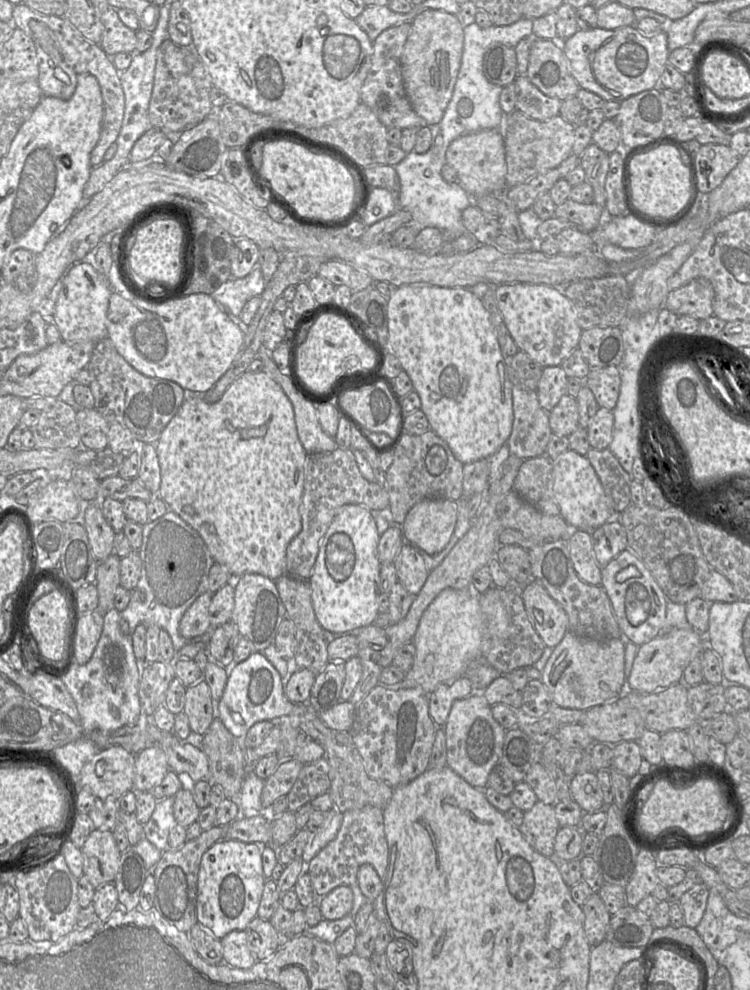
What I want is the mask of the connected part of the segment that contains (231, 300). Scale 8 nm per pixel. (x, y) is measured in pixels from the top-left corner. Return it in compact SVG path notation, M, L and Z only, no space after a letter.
M257 266L243 278L231 278L210 295L217 303L227 307L233 316L239 317L246 302L252 297L261 296L266 284Z

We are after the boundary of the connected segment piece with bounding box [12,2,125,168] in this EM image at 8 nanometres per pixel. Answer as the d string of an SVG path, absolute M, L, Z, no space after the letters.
M21 2L14 5L12 19L13 26L23 30L29 37L32 37L31 21L46 24L57 36L60 51L54 54L55 56L51 56L38 42L38 39L33 40L39 64L38 83L43 96L68 100L76 90L79 74L90 73L97 78L102 92L104 117L100 138L91 153L90 162L92 168L99 166L103 162L107 149L119 136L125 112L125 95L121 85L120 72L114 66L112 57L104 52L100 44L86 39L64 16L44 15Z

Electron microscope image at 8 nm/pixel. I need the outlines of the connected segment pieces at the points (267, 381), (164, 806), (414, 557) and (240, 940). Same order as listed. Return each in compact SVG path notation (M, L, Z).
M246 371L227 388L223 396L215 403L206 402L203 395L187 395L176 415L162 431L155 447L161 474L158 497L166 503L168 510L176 513L199 534L209 549L214 562L227 567L232 577L235 578L243 574L253 573L276 581L286 573L287 546L302 527L300 504L308 453L298 437L293 405L275 380L263 371L257 373Z
M173 797L158 800L155 809L147 823L143 825L144 838L157 849L168 849L168 835L177 824L173 814Z
M408 542L401 546L394 561L398 582L413 596L423 587L429 571L418 549Z
M245 930L231 931L220 941L223 962L229 966L248 969L258 961L249 948L248 935Z

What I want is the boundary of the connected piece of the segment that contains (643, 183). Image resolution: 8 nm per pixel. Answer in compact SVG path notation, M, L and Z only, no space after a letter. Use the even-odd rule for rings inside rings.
M670 145L635 156L630 163L630 185L633 204L654 217L678 217L686 212L694 201L692 171L684 164L681 153Z

